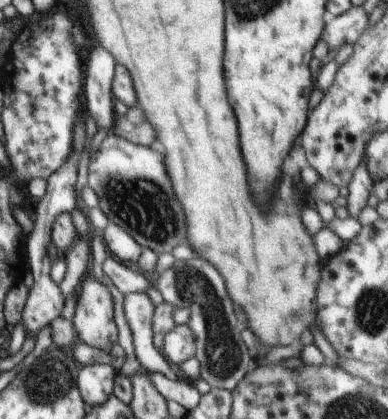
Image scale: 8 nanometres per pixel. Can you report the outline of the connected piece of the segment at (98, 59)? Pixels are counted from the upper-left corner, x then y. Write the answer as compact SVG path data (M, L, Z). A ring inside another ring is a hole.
M99 44L93 46L91 62L85 62L83 90L87 92L86 106L88 114L95 120L98 130L103 128L108 134L113 132L113 102L111 102L111 82L115 60L113 56L101 48Z

